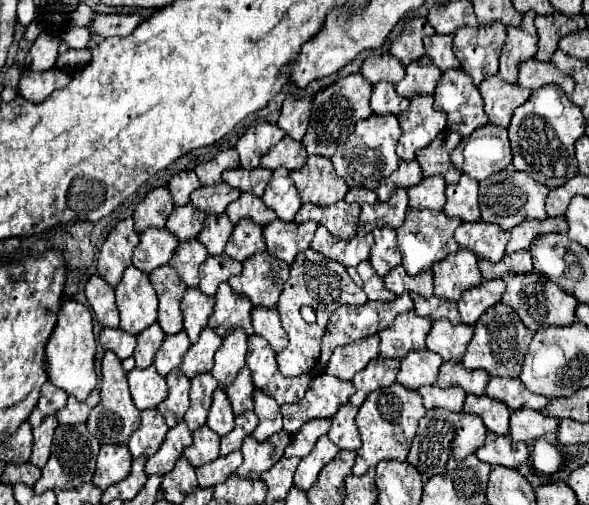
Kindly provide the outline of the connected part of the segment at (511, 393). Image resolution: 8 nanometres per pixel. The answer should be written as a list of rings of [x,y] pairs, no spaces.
[[[491,378],[487,382],[487,396],[505,402],[513,412],[521,408],[541,410],[547,404],[547,398],[541,394],[533,394],[523,386],[519,378]]]

